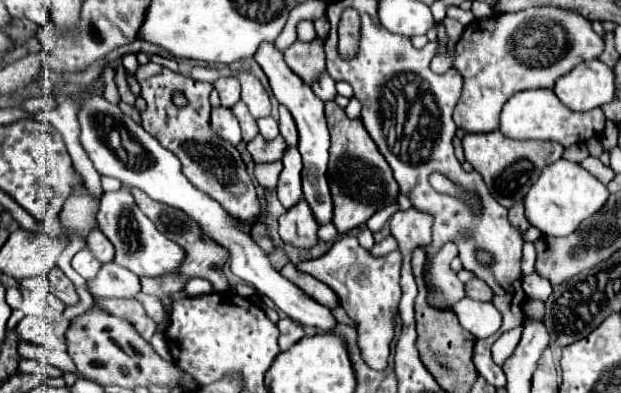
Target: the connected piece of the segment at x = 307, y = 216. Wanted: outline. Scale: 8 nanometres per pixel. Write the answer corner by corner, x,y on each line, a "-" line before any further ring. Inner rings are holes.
300,200
294,208
282,214
278,222
280,222
280,238
286,244
298,248
312,248
318,242
316,236
318,224
316,220
312,220
312,210
308,208
306,200

